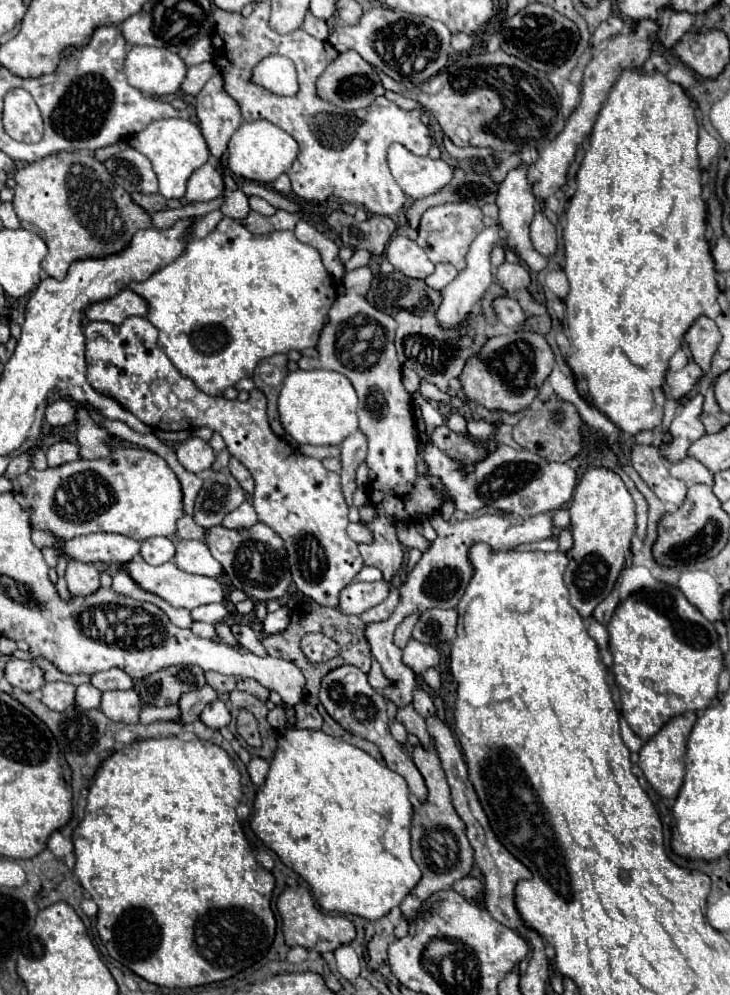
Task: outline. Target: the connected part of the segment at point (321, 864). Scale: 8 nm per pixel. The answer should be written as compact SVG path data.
M287 727L283 733L279 733L277 737L277 751L273 755L273 759L269 761L269 773L265 777L263 787L259 787L255 801L253 801L253 817L251 817L251 829L255 831L255 835L269 847L273 849L279 859L291 867L297 875L301 875L309 885L311 885L311 893L314 900L321 909L329 911L329 913L349 913L349 915L359 915L365 919L379 919L383 915L387 915L393 907L397 907L403 897L417 885L417 881L421 879L421 869L415 865L413 857L411 857L411 815L413 815L413 807L409 803L409 789L405 779L391 771L383 761L375 761L371 755L367 755L365 751L361 751L359 747L353 747L337 737L331 737L323 731L311 731L311 729L297 729L297 727Z

